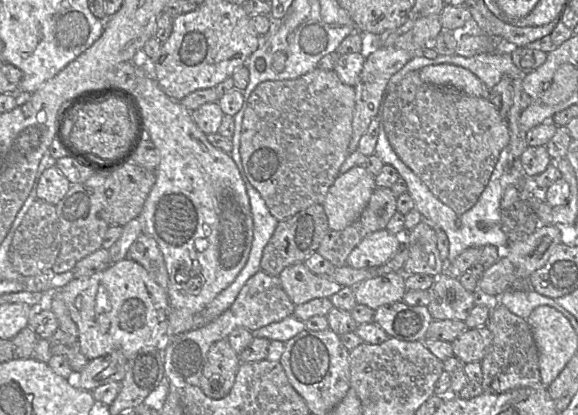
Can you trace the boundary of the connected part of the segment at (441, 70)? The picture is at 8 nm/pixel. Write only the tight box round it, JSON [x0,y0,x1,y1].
[419,64,490,98]

